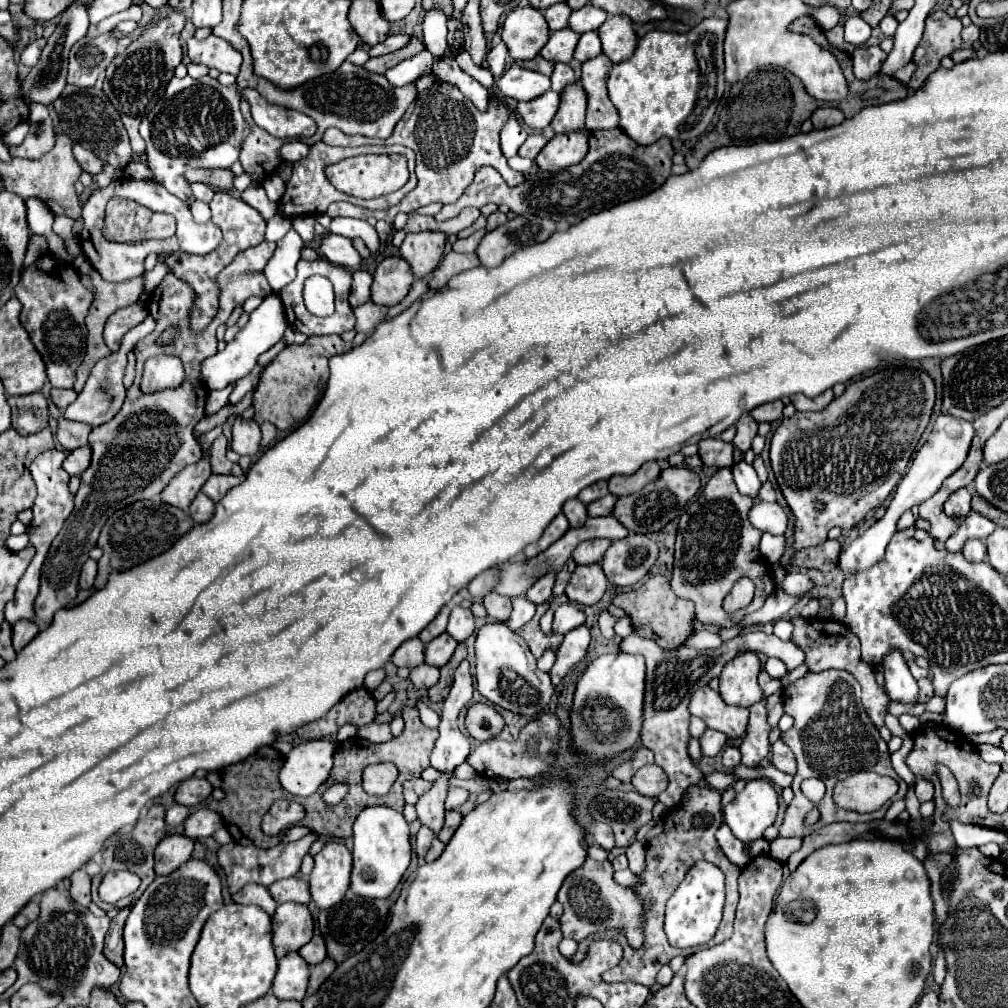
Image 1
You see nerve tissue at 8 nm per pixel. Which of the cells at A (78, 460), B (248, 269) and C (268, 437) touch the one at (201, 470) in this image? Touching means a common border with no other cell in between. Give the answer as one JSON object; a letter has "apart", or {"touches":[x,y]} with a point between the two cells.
{"A":"apart","B":{"touches":[179,471]},"C":"apart"}

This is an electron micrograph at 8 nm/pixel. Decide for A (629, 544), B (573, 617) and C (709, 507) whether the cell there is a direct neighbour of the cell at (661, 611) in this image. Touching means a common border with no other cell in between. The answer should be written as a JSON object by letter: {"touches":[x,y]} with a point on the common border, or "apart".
{"A":{"touches":[632,586]},"B":"apart","C":{"touches":[682,597]}}

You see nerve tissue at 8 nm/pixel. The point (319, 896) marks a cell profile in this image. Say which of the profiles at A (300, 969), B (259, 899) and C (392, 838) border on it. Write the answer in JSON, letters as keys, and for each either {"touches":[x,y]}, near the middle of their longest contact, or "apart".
{"A":"apart","B":"apart","C":{"touches":[351,870]}}

